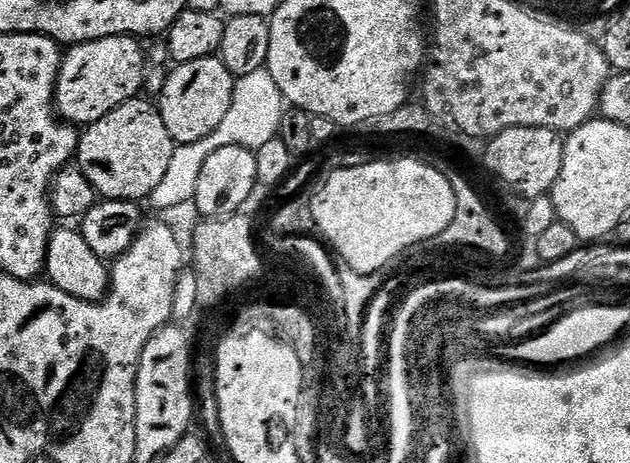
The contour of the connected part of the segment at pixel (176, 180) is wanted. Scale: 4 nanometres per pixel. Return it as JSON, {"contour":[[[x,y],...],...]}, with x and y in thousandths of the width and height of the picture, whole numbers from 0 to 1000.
{"contour":[[[417,149],[376,171],[368,201],[368,227],[362,235],[362,246],[356,251],[356,261],[349,261],[349,270],[343,270],[343,279],[330,287],[330,296],[278,315],[273,350],[260,371],[254,400],[248,400],[248,408],[240,417],[237,445],[270,456],[275,447],[300,441],[311,417],[311,391],[317,391],[317,365],[324,365],[324,348],[330,348],[330,339],[337,339],[343,322],[356,322],[362,313],[408,322],[425,305],[443,298],[449,242],[448,203],[427,153]]]}

